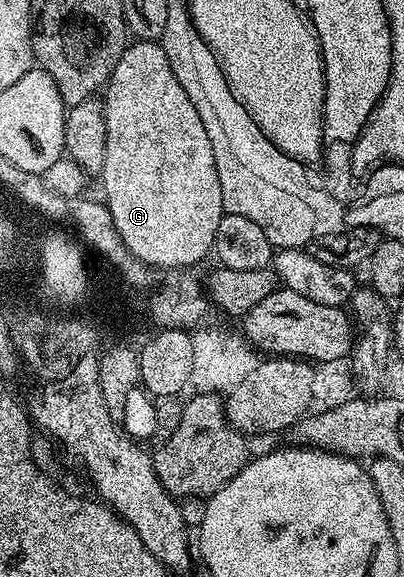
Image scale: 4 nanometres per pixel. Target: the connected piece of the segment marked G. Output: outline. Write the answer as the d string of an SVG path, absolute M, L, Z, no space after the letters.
M134 41L124 49L104 88L104 121L108 125L108 145L104 145L100 182L116 233L120 233L127 249L150 267L193 268L193 263L214 250L216 228L224 214L220 173L216 173L216 157L204 121L200 121L196 105L188 101L188 93L176 81L161 42Z

